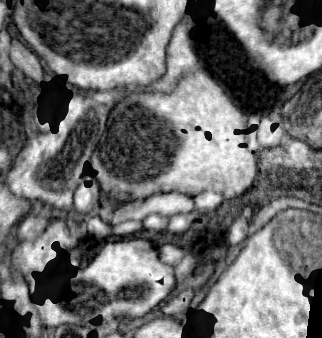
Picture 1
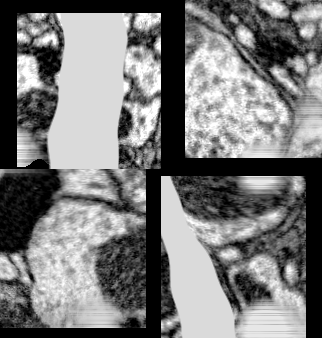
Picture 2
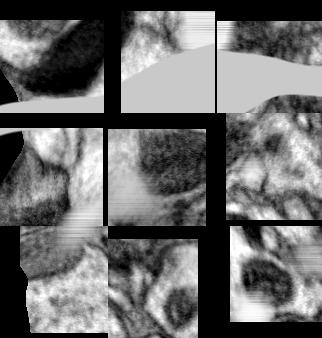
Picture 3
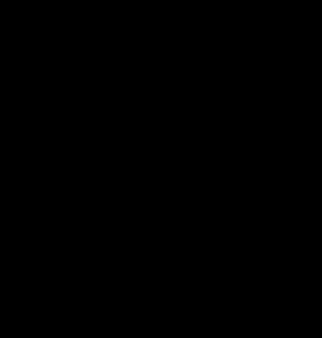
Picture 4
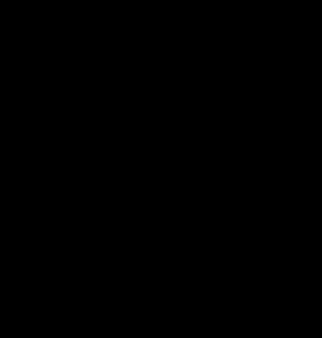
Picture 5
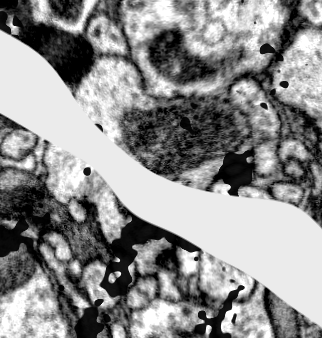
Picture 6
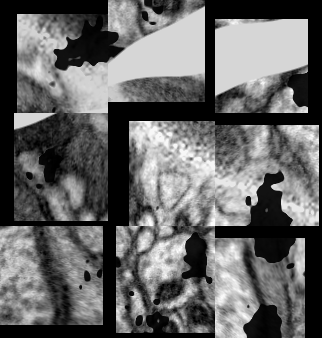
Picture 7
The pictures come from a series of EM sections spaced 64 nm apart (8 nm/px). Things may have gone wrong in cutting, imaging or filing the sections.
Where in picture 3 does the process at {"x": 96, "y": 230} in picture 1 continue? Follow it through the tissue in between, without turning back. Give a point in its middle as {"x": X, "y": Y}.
{"x": 235, "y": 209}

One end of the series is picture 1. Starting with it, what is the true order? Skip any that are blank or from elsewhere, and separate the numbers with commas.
1, 2, 3, 6, 7

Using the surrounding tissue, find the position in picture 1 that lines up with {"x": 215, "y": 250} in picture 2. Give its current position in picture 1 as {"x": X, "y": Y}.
{"x": 105, "y": 95}

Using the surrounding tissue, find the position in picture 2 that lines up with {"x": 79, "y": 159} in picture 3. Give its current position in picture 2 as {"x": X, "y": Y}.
{"x": 31, "y": 278}

